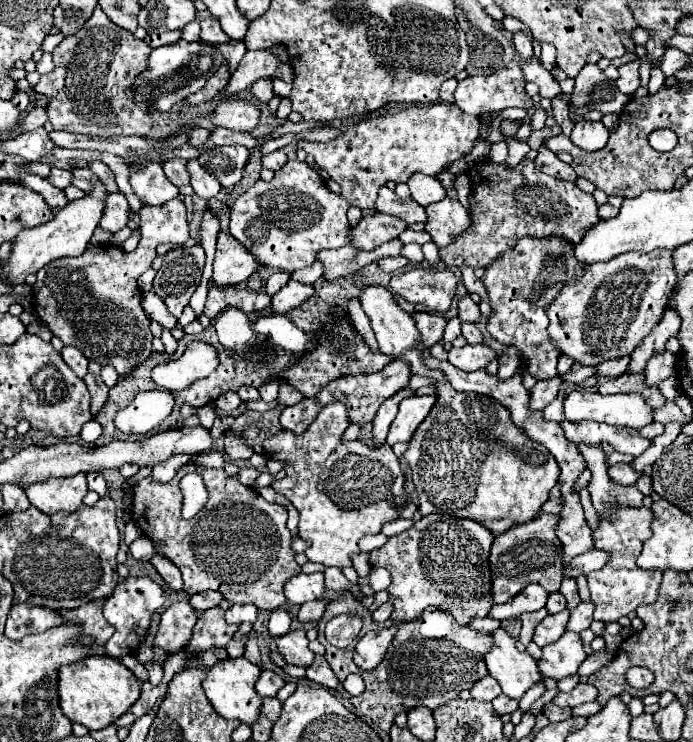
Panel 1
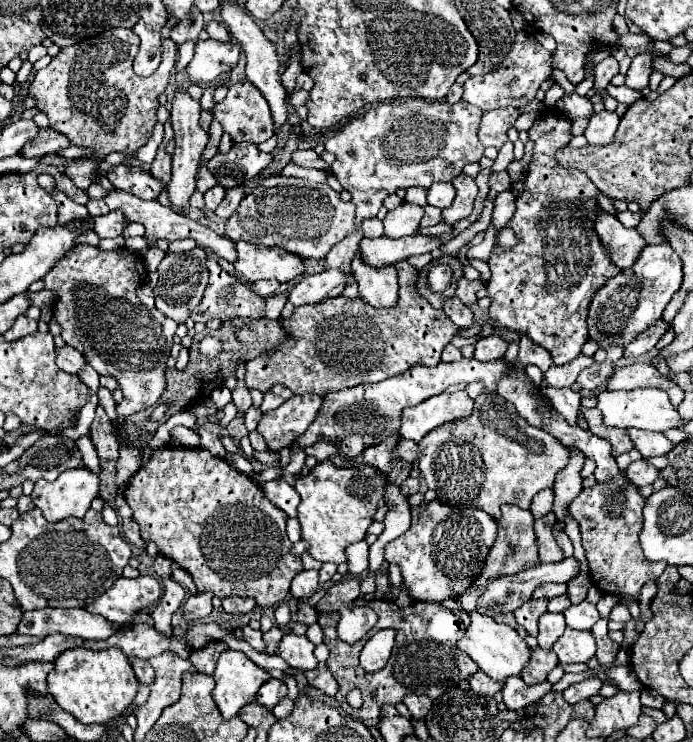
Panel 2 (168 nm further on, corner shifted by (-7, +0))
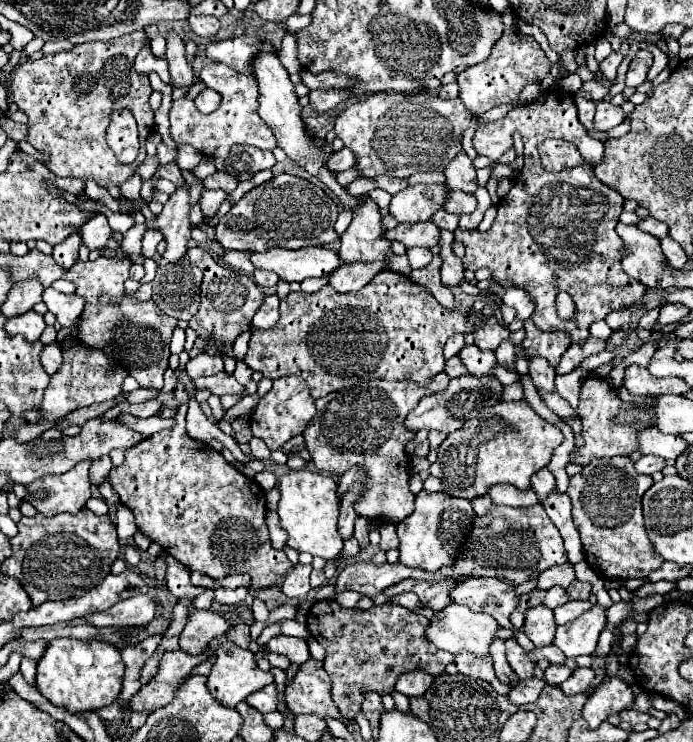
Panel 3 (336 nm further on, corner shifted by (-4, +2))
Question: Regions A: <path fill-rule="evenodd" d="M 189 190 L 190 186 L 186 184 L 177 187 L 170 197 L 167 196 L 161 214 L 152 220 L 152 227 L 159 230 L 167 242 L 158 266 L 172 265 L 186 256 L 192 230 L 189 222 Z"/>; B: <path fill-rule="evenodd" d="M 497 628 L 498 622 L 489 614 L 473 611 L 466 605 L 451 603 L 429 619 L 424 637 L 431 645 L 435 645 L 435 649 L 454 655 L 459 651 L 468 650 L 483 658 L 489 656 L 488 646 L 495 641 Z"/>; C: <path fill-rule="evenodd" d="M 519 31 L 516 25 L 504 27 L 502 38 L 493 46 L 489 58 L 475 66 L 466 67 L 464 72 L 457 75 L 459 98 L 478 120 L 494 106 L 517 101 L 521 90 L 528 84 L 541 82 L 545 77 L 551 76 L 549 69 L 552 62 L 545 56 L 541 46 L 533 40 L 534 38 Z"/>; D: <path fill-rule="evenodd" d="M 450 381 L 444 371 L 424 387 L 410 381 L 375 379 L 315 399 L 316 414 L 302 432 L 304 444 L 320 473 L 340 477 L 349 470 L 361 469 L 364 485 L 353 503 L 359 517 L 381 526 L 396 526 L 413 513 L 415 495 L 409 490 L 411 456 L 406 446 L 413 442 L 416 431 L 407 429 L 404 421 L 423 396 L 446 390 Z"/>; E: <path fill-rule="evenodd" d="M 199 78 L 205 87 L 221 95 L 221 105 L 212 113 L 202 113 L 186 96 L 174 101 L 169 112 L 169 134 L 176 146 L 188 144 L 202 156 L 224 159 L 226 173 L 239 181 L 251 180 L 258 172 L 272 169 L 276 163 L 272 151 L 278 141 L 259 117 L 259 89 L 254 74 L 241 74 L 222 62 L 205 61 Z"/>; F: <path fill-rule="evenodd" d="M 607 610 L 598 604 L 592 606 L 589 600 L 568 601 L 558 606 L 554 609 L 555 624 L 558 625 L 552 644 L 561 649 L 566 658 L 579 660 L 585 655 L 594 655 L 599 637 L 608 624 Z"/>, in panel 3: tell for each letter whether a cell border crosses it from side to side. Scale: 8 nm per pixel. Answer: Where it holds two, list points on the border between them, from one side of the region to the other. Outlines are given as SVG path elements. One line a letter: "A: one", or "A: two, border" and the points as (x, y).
A: one
B: one
C: one
D: one
E: two, border (271, 151), (261, 149), (255, 145), (235, 143), (229, 149), (225, 159)
F: two, border (592, 607), (574, 619), (558, 625)

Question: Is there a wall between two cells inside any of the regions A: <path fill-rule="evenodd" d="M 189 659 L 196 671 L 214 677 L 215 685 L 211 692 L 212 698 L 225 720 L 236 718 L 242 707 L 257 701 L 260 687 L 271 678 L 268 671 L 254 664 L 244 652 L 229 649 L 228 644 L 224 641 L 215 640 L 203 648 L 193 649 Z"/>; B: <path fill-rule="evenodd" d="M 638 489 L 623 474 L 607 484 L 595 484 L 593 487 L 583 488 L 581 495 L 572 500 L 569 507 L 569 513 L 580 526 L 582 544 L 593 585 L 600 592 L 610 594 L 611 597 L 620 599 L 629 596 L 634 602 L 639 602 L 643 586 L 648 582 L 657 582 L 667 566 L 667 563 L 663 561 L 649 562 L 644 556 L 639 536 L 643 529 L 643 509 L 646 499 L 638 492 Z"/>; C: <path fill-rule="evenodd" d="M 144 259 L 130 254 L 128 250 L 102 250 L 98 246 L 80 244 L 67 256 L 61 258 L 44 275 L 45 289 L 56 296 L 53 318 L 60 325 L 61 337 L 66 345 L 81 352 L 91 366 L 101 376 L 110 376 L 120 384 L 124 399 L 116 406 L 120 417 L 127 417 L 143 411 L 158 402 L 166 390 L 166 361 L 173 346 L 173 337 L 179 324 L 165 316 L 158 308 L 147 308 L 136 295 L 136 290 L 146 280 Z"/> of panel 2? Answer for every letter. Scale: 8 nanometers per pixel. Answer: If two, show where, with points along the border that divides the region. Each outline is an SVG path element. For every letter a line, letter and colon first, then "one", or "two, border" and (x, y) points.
A: two, border (228, 649), (217, 658), (213, 672), (210, 674)
B: one
C: one

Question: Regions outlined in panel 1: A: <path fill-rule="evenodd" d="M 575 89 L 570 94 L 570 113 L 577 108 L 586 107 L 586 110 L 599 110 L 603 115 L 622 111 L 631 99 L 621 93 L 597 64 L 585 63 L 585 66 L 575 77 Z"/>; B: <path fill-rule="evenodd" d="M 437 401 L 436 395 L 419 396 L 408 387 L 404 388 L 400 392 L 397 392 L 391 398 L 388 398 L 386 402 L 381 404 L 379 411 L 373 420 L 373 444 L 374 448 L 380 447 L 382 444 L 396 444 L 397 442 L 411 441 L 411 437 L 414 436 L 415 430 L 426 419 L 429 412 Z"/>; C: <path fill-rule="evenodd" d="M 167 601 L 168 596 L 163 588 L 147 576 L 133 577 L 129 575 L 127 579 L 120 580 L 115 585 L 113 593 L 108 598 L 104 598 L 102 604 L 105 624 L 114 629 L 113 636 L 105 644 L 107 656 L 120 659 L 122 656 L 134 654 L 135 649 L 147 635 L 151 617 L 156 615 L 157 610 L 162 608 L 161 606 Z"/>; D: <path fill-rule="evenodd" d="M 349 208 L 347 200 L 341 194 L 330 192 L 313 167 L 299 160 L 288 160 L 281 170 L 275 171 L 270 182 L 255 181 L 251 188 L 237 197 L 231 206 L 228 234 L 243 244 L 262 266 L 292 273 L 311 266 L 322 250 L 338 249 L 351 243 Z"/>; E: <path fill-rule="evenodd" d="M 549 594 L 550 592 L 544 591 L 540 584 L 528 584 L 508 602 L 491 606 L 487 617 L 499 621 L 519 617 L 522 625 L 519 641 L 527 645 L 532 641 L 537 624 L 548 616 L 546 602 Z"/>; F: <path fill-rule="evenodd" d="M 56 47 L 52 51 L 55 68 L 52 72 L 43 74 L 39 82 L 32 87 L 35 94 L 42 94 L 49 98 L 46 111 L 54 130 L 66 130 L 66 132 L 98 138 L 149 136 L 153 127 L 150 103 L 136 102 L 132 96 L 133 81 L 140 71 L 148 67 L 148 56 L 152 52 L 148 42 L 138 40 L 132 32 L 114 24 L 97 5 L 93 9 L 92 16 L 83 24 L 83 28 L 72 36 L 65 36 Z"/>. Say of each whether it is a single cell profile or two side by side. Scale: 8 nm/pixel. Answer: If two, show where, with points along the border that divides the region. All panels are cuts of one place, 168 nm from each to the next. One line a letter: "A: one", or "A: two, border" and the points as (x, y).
A: one
B: two, border (414, 393), (405, 397), (398, 404), (394, 418), (387, 430), (386, 442)
C: one
D: one
E: two, border (545, 607), (524, 612), (518, 616)
F: one

